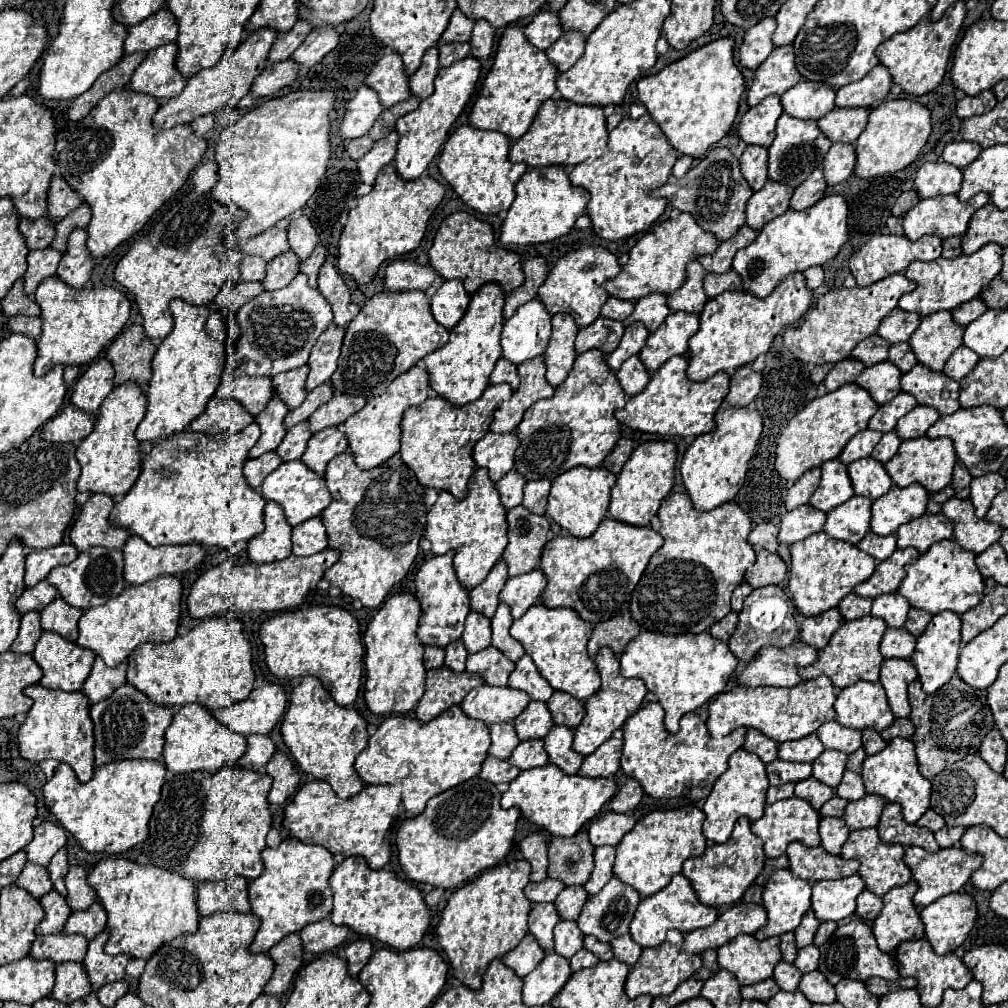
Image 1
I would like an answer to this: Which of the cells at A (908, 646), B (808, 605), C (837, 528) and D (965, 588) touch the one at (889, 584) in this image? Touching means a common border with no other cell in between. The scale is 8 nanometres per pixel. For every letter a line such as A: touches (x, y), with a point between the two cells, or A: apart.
A: apart
B: touches (866, 578)
C: apart
D: touches (905, 570)

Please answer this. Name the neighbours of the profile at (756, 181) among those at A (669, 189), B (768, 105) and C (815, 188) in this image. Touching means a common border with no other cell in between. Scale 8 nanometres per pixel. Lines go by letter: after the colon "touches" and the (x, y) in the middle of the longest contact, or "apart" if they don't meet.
A: touches (744, 176)
B: touches (758, 144)
C: apart

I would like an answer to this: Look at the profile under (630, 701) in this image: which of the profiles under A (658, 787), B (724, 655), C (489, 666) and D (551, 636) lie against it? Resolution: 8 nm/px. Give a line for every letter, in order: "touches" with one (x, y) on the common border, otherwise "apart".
A: touches (631, 715)
B: touches (631, 677)
C: apart
D: touches (600, 679)

